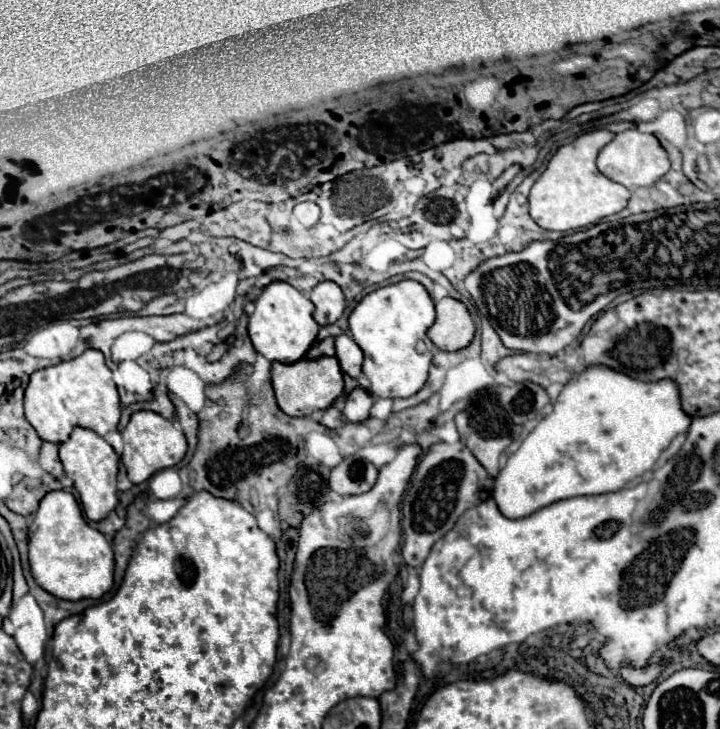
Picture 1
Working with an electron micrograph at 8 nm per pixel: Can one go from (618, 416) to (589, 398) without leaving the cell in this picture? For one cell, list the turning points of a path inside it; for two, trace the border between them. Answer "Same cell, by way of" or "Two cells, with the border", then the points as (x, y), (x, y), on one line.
Same cell, by way of (604, 405)

